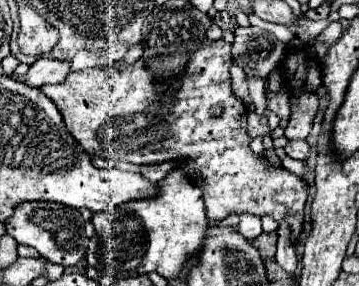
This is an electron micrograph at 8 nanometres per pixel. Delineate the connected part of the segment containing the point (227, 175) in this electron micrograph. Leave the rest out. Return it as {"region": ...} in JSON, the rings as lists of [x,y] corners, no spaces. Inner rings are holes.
{"region":[[[204,40],[200,50],[196,50],[186,68],[182,70],[182,78],[164,86],[160,78],[148,72],[142,58],[134,64],[118,68],[116,64],[100,66],[100,68],[86,68],[78,72],[70,72],[62,84],[46,84],[42,92],[58,106],[60,114],[64,116],[68,132],[80,142],[80,146],[90,156],[112,158],[116,162],[130,162],[130,164],[162,164],[168,160],[176,160],[178,168],[202,190],[202,198],[208,208],[208,218],[214,222],[224,220],[230,214],[256,214],[256,216],[272,216],[274,220],[286,220],[292,228],[292,240],[296,240],[302,232],[302,212],[308,198],[308,184],[290,174],[284,168],[276,168],[266,160],[260,160],[250,152],[250,136],[246,132],[246,108],[244,104],[232,96],[230,90],[230,44],[226,40]],[[172,92],[176,96],[176,104],[170,108],[160,106],[162,94]],[[222,104],[224,114],[214,118],[210,114],[210,106]],[[178,142],[184,142],[182,150]]]}

